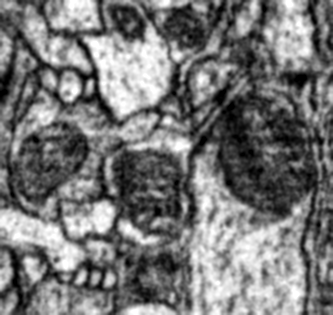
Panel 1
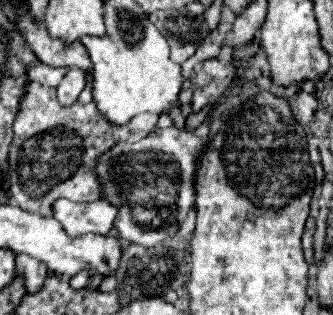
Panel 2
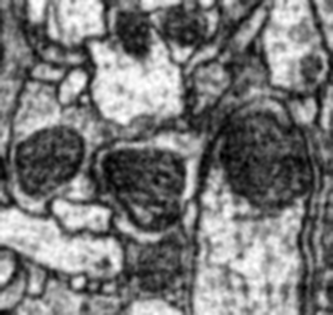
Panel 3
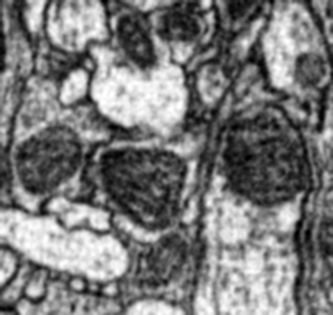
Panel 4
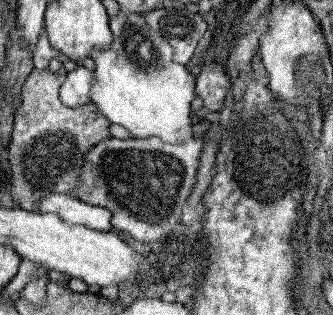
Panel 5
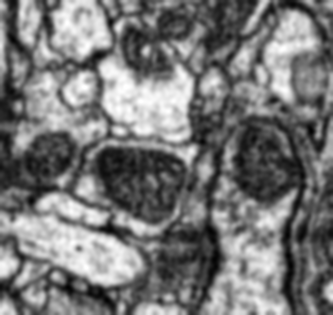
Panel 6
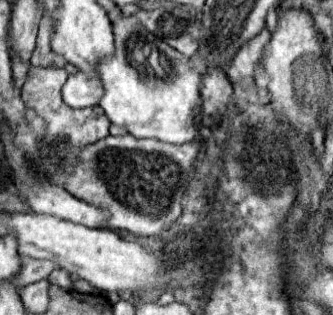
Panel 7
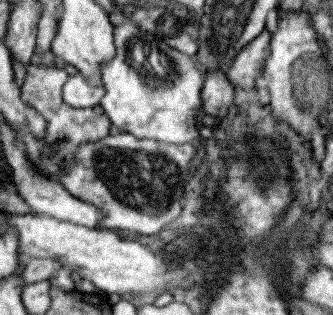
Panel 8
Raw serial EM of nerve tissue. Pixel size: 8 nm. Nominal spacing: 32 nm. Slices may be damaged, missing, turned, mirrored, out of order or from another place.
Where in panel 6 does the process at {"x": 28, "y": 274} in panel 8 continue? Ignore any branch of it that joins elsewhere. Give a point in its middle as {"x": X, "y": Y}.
{"x": 31, "y": 271}

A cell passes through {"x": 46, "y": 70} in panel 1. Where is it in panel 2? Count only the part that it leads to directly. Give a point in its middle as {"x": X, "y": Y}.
{"x": 42, "y": 73}

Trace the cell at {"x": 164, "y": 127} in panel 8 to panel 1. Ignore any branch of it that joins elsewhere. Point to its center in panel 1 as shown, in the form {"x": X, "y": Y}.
{"x": 134, "y": 74}

